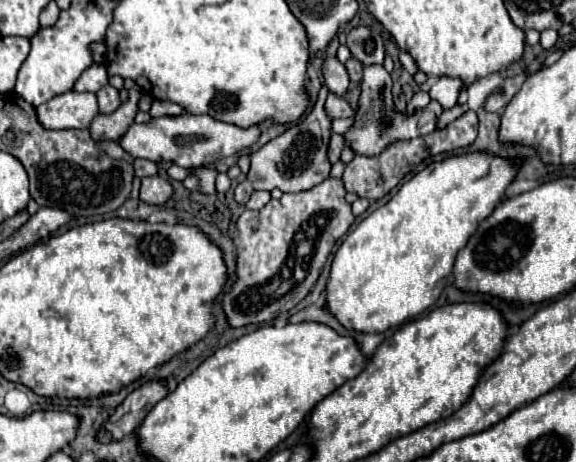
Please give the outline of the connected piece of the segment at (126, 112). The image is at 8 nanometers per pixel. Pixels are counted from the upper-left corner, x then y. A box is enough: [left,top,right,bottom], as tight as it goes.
[90,84,142,140]

